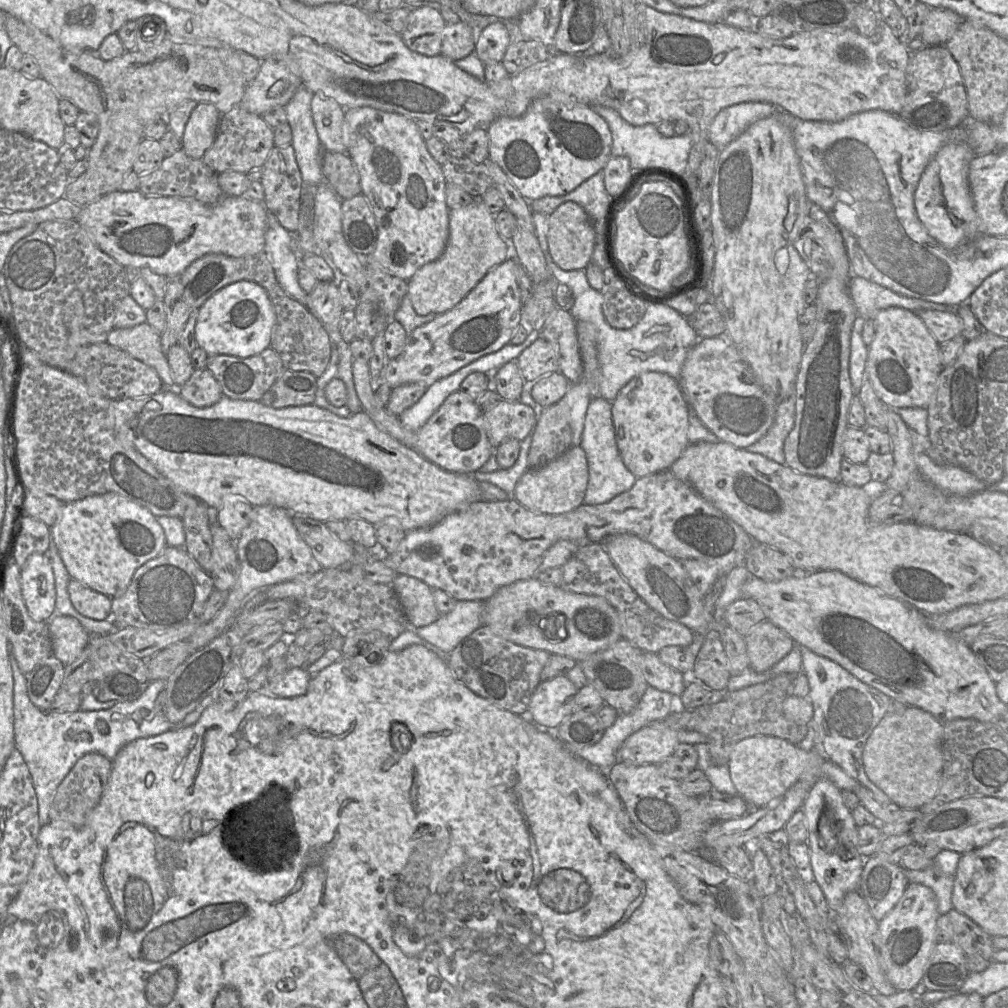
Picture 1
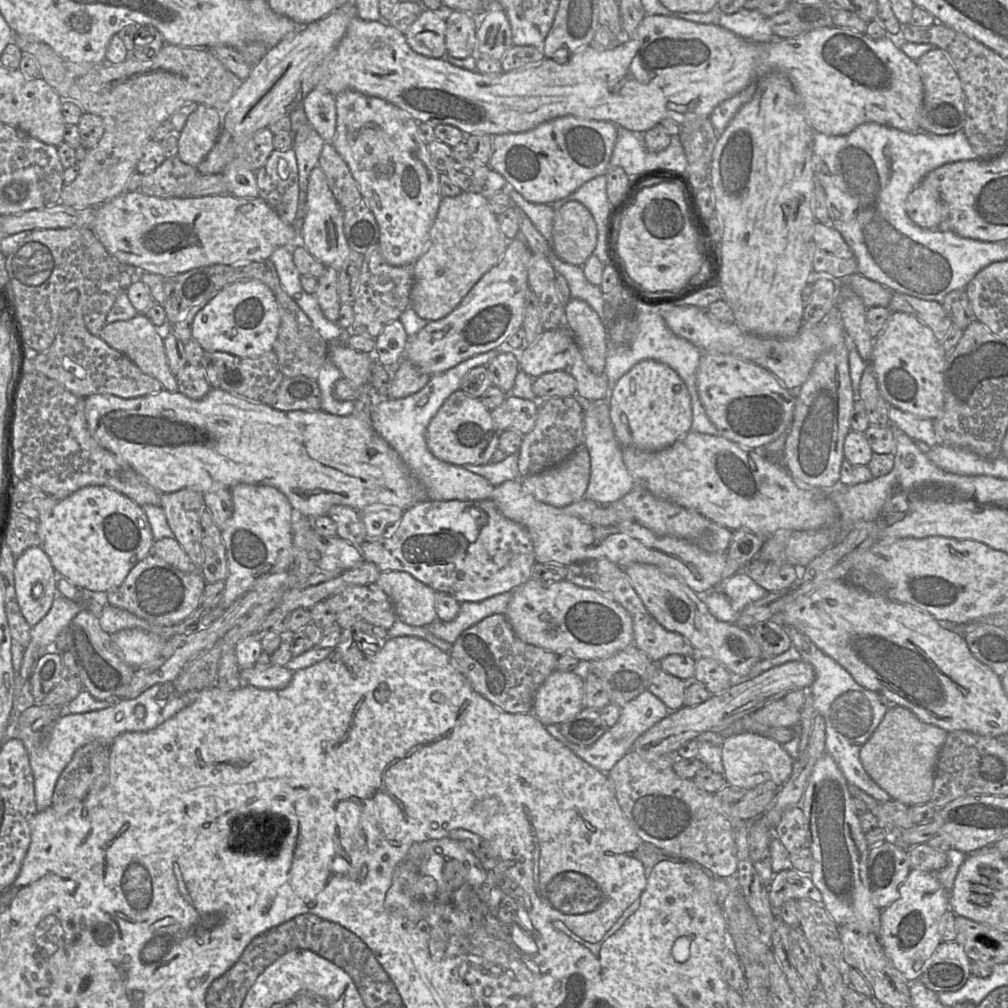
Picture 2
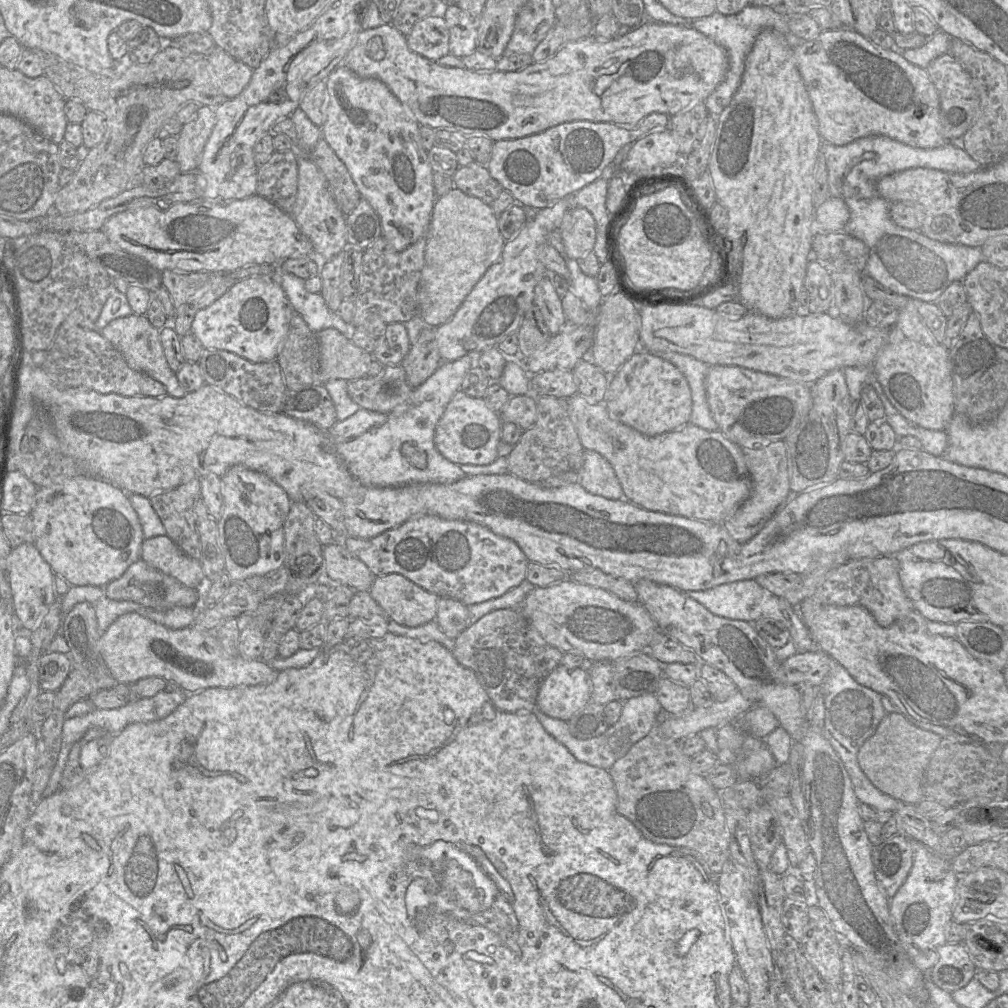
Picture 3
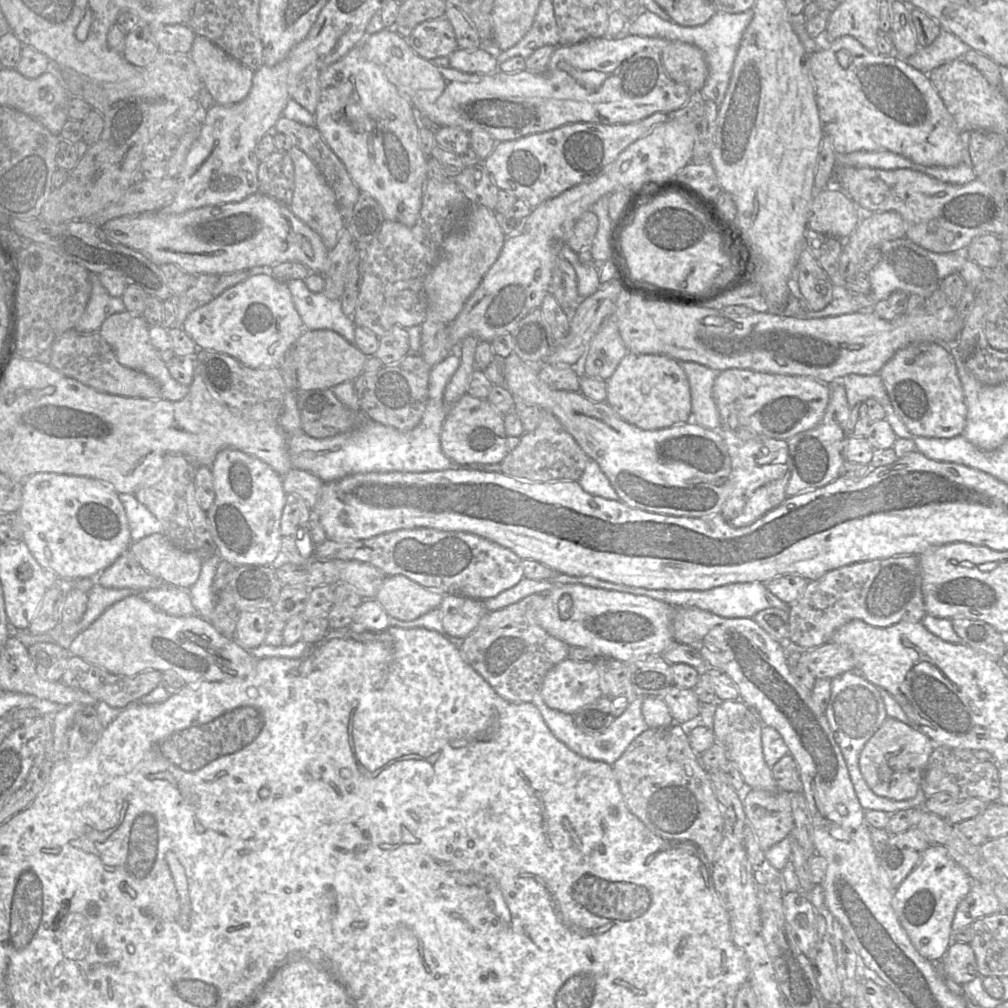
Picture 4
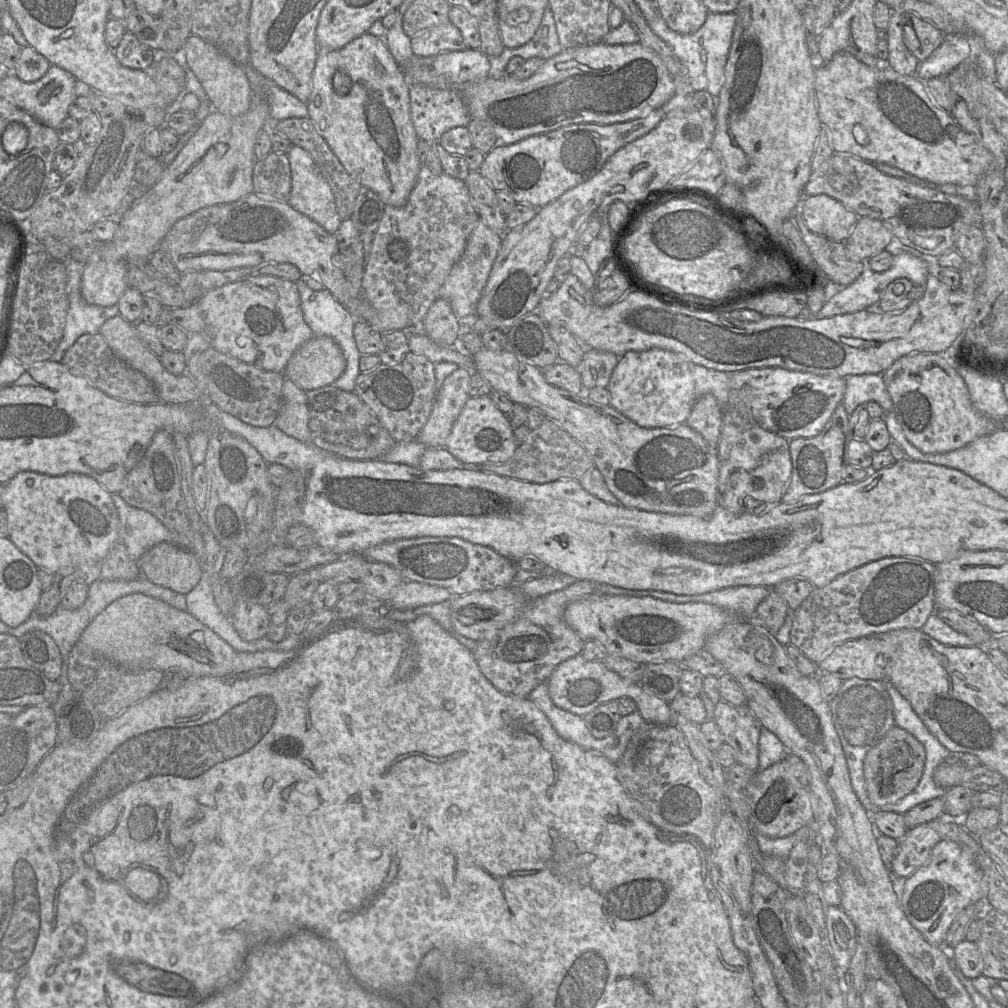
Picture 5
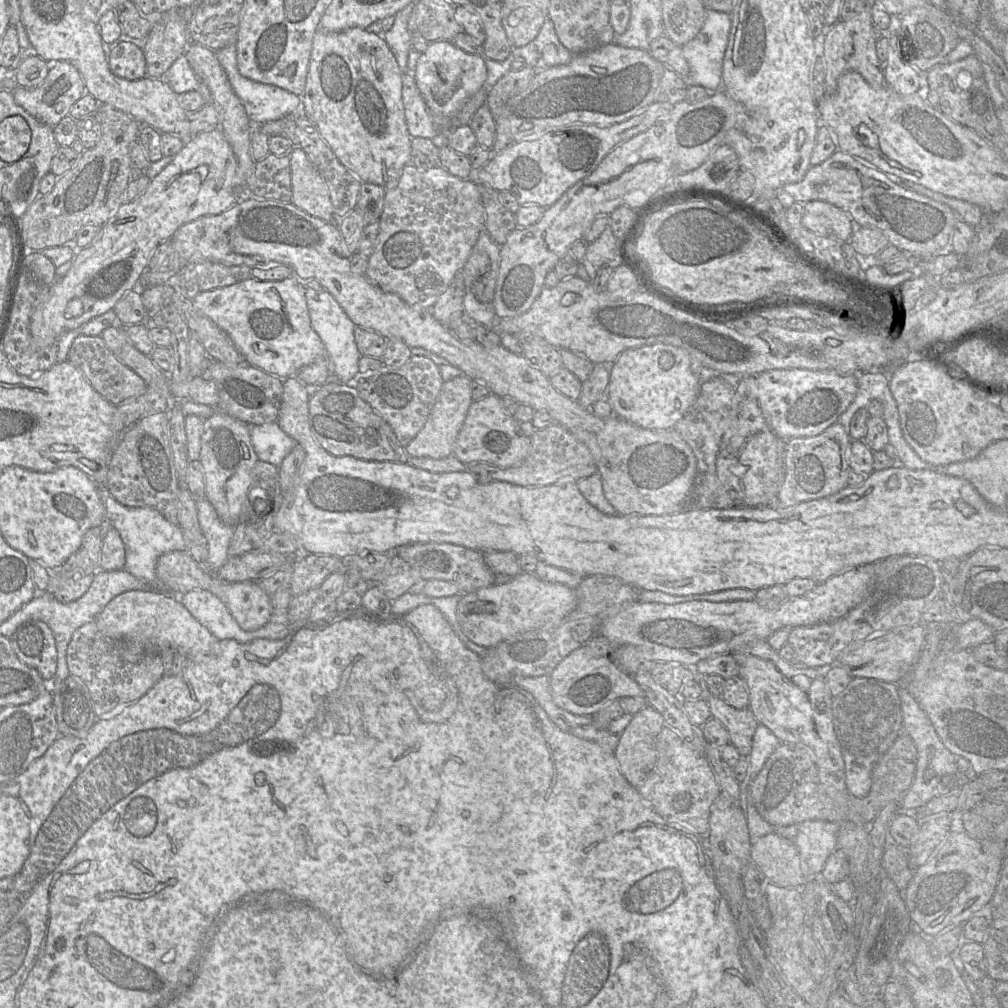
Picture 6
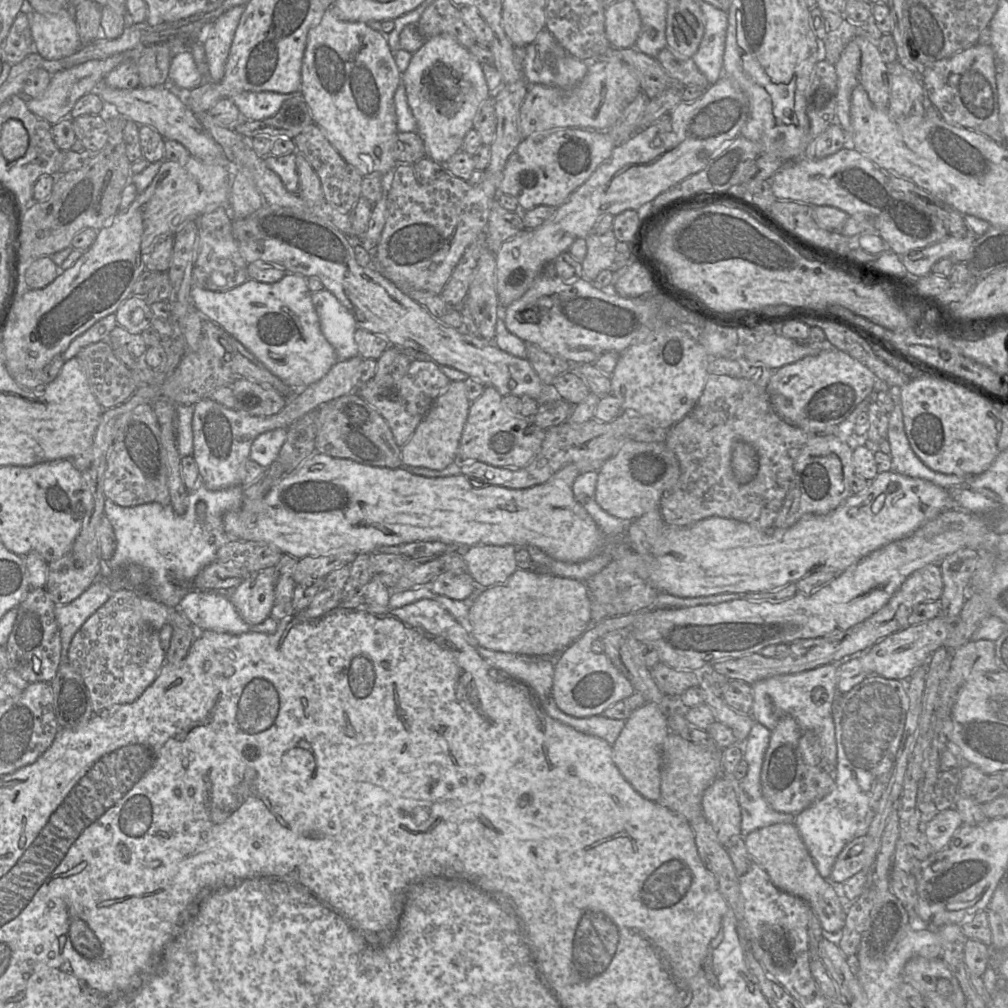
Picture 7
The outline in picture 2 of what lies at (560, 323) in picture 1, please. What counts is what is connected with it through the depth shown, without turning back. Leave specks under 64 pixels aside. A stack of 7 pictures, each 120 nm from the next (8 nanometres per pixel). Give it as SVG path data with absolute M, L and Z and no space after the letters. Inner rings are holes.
M574 340L569 347L568 372L576 381L576 396L590 402L605 399L610 383L604 373L596 374L585 363L582 353Z

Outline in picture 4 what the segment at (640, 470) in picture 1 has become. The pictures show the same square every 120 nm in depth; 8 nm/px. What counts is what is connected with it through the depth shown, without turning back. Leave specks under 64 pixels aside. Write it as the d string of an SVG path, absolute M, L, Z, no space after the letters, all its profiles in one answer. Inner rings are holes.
M628 352L606 380L606 402L627 422L644 430L691 421L691 390L679 362L666 355Z

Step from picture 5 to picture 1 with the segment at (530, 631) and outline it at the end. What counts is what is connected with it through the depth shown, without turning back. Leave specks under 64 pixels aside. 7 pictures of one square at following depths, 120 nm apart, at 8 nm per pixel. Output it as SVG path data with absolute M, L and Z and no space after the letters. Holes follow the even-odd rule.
M483 624L449 653L447 664L456 679L473 693L504 710L527 715L531 696L542 681L541 673L550 656L545 650L524 647L505 640Z

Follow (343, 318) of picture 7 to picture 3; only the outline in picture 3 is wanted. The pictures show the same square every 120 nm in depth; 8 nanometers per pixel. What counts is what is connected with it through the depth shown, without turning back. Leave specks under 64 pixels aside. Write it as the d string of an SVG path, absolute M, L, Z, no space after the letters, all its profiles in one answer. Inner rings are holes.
M275 266L275 279L284 290L292 308L299 314L309 329L317 333L327 328L334 328L351 340L356 329L352 323L347 324L336 313L327 307L319 293L310 293L305 289L305 280L283 272Z

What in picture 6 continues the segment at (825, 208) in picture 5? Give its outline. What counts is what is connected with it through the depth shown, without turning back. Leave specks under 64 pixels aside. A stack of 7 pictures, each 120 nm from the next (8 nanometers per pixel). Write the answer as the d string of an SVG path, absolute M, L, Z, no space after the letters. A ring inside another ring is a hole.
M821 200L805 204L802 224L816 235L841 241L849 241L856 228L846 212Z

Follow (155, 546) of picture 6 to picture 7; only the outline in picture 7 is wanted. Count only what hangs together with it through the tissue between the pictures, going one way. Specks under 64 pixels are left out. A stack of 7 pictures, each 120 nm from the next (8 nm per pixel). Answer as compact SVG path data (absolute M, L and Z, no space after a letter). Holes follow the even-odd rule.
M201 483L196 490L188 491L188 506L182 515L176 514L171 505L150 502L122 507L106 498L104 513L111 522L117 542L114 555L104 563L106 571L120 572L127 564L141 566L148 573L147 590L141 593L168 607L178 608L180 601L192 590L194 578L213 563L217 554L213 536L205 523L206 505L197 500L234 493L243 493L243 488L235 485L211 491Z

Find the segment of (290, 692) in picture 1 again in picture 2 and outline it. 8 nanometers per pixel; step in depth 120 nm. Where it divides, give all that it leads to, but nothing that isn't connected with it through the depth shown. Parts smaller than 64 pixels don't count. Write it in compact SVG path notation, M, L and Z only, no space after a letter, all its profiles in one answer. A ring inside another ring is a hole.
M255 666L241 669L242 686L252 686L258 689L280 690L287 687L293 677L293 672L285 666L269 666L258 669Z

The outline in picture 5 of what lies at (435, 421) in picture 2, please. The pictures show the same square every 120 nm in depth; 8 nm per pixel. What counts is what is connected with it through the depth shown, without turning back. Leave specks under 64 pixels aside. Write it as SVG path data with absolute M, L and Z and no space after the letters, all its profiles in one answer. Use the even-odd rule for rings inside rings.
M470 396L446 440L445 448L463 463L504 463L515 453L518 445L508 415L487 396Z

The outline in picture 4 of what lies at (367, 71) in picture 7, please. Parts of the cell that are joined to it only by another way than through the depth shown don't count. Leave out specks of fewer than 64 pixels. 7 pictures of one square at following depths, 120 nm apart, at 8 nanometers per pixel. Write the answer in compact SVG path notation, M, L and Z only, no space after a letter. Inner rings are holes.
M362 45L324 67L319 73L320 97L314 113L315 126L324 141L344 164L352 181L381 206L386 220L408 227L415 225L422 206L422 192L427 177L427 156L419 147L420 121L407 97L391 83L377 64L366 59Z

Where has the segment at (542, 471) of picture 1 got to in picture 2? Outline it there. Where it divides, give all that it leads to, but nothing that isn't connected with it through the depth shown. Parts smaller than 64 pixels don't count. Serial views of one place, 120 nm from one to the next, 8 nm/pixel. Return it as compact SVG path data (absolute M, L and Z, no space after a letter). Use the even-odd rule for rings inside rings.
M585 446L578 447L560 464L521 478L523 488L538 501L555 507L564 507L585 498L590 479L590 455Z

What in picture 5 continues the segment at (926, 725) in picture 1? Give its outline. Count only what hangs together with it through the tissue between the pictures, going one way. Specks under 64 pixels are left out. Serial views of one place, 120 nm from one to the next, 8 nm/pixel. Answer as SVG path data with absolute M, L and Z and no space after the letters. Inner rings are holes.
M893 726L866 754L864 775L869 800L877 807L895 803L911 793L918 785L926 759L924 745L911 733Z

